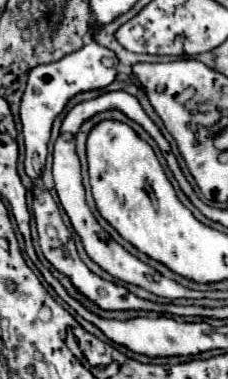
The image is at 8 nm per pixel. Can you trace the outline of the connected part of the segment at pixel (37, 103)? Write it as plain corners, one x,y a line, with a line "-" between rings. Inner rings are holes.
91,41
83,49
65,55
63,59
47,65
39,65
29,73
27,87
23,93
19,105
19,117
23,125
23,139
25,139
25,171
29,177
41,177
41,169
45,165
47,157
47,143
49,143
49,131
55,121
55,117
63,111
67,101
83,91
93,91
93,89
105,89
107,85
113,83
117,75
117,57
113,51
105,51
99,43

